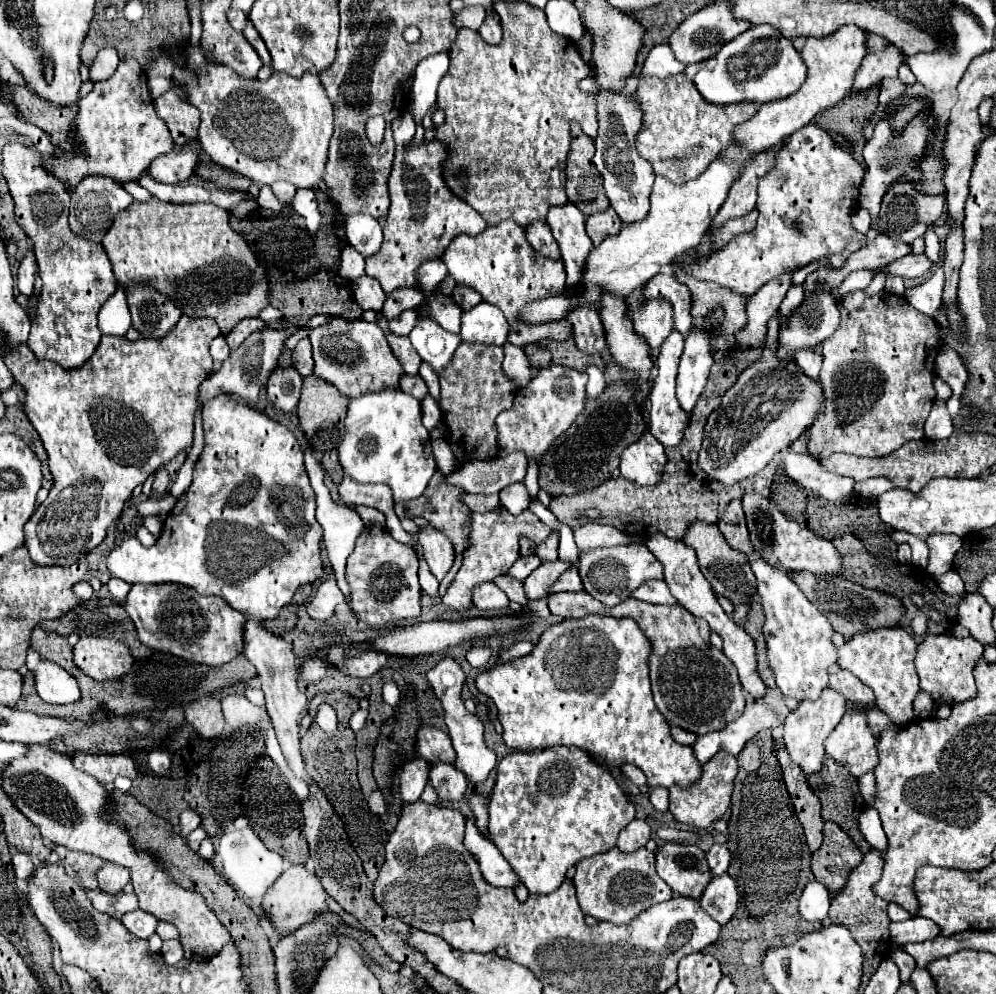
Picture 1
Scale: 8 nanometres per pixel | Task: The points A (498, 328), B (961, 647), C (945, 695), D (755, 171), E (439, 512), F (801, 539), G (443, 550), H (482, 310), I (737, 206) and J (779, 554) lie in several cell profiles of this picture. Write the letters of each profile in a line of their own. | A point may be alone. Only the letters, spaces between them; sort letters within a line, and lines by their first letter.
A H
B C
D I
E
F J
G

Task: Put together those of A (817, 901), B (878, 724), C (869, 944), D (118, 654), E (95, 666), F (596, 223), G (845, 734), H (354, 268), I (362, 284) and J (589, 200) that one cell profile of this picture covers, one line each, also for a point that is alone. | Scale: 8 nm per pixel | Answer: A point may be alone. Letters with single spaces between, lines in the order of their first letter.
A
B
C
D E
F
G
H
I
J

